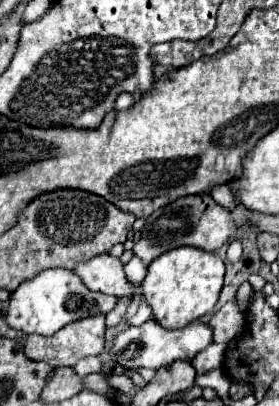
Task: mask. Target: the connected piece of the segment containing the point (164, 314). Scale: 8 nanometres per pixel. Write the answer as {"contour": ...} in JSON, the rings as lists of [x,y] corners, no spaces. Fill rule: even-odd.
{"contour":[[[176,247],[176,249],[170,249],[168,253],[162,253],[160,257],[156,257],[156,261],[150,263],[148,275],[142,281],[142,293],[144,293],[144,301],[152,309],[154,319],[162,327],[180,329],[214,309],[222,289],[222,281],[224,281],[224,261],[216,253],[198,249],[198,247]]]}

